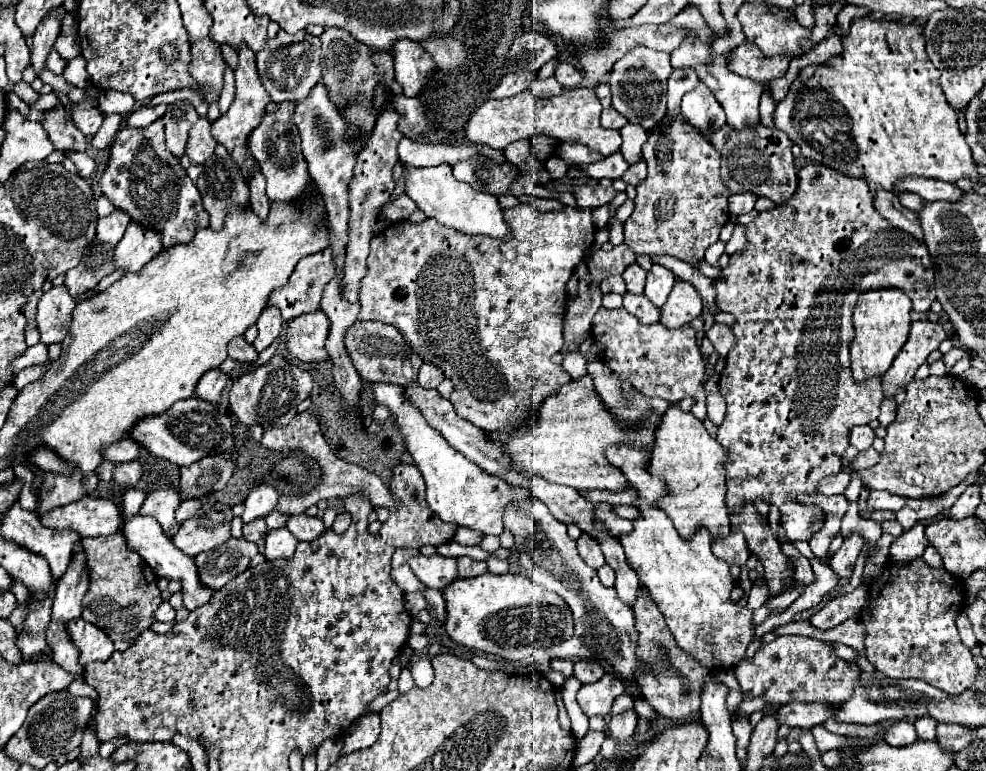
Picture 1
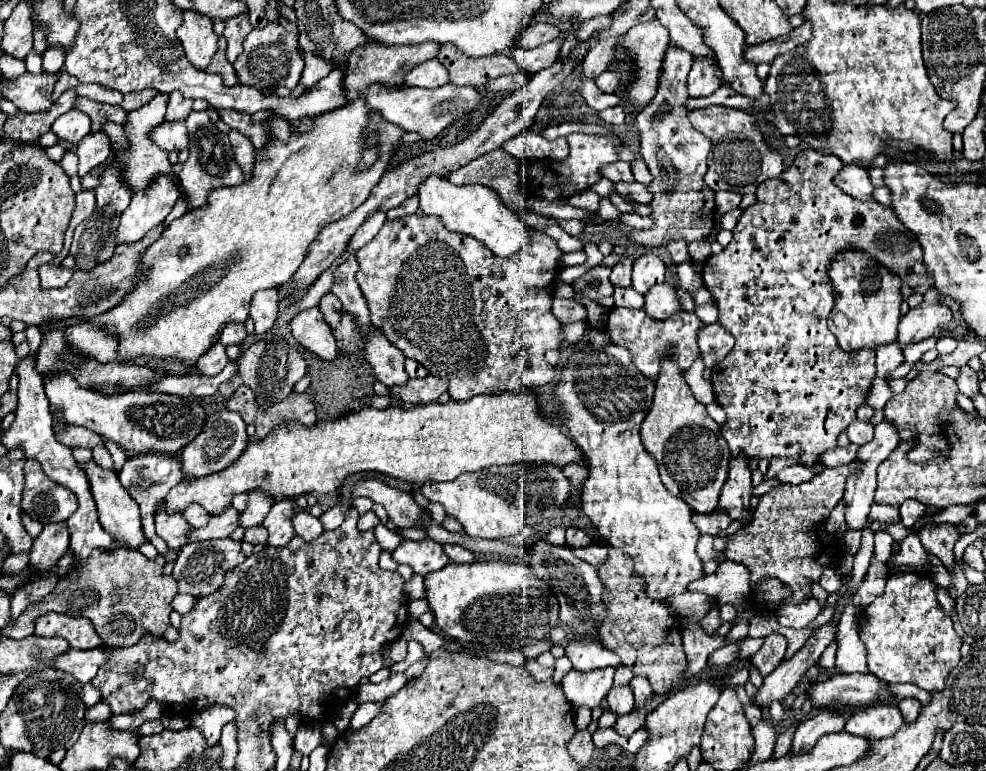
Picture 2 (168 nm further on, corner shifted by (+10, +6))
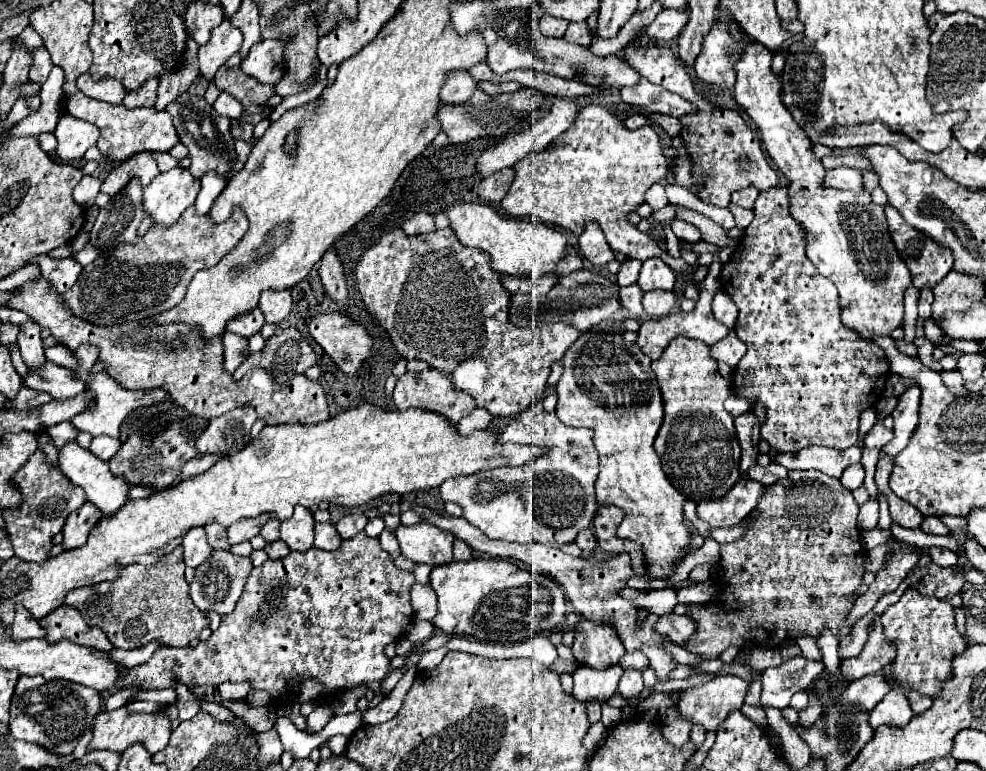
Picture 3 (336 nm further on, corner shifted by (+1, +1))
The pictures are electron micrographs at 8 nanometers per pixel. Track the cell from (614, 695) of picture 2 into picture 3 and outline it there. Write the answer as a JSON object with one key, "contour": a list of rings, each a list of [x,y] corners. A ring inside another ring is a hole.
{"contour":[[[635,669],[625,671],[623,677],[621,677],[621,681],[619,681],[619,693],[623,697],[631,699],[631,697],[637,697],[641,693],[641,689],[643,689],[643,677],[641,677],[641,673],[635,671]]]}

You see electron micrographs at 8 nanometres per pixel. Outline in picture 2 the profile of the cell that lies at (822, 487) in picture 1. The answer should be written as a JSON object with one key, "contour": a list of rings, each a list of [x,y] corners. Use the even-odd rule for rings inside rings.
{"contour":[[[788,466],[776,474],[776,478],[780,478],[780,482],[788,482],[788,484],[808,482],[808,480],[812,480],[812,476],[816,476],[816,472],[812,468],[804,468],[804,466]]]}

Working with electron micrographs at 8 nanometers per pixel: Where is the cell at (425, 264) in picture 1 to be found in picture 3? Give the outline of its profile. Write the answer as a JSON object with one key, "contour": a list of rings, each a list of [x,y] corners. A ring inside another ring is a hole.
{"contour":[[[393,229],[391,233],[385,233],[377,245],[369,247],[357,269],[355,269],[355,277],[357,277],[357,287],[359,287],[359,293],[363,297],[363,303],[367,305],[367,311],[379,321],[379,325],[389,333],[397,353],[401,357],[407,357],[407,359],[421,359],[421,361],[427,361],[429,367],[435,367],[439,369],[443,375],[447,375],[451,379],[451,383],[455,385],[457,391],[465,391],[469,393],[475,401],[477,401],[477,407],[483,407],[483,409],[489,409],[495,417],[511,417],[511,415],[517,415],[521,413],[523,409],[527,409],[531,405],[533,399],[537,399],[545,387],[547,387],[547,377],[551,373],[551,365],[555,361],[561,361],[565,351],[577,341],[579,337],[579,331],[571,325],[565,325],[565,323],[553,323],[553,325],[543,325],[543,327],[515,327],[511,325],[509,317],[507,317],[507,307],[509,307],[509,299],[511,299],[511,293],[507,293],[499,281],[499,273],[495,273],[491,267],[489,267],[489,255],[479,251],[479,249],[469,249],[465,245],[461,245],[453,233],[453,229],[437,229],[435,233],[425,233],[425,235],[417,235],[417,237],[409,237],[405,235],[403,229]]]}

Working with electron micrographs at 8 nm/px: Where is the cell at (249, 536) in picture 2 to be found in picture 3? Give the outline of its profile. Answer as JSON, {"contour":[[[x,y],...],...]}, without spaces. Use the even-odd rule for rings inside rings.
{"contour":[[[279,539],[279,541],[273,541],[273,543],[267,543],[265,545],[265,551],[267,551],[267,555],[269,555],[269,559],[283,559],[283,557],[287,557],[289,555],[289,547]]]}

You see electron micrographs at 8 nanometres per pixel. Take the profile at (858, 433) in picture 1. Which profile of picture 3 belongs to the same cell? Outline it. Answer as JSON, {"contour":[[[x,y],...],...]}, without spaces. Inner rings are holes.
{"contour":[[[877,423],[867,433],[865,447],[869,447],[869,449],[881,449],[881,445],[887,445],[891,439],[893,439],[893,431],[887,429],[883,423]]]}

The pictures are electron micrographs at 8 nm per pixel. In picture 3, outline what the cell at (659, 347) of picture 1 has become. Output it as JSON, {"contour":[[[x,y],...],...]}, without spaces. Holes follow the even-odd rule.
{"contour":[[[715,253],[715,263],[709,267],[709,273],[707,273],[707,277],[705,277],[705,281],[703,281],[701,297],[699,297],[697,305],[695,305],[695,311],[691,311],[691,313],[683,313],[683,311],[681,311],[681,313],[673,313],[673,315],[667,315],[667,317],[663,317],[663,319],[645,321],[645,323],[641,325],[639,337],[637,337],[637,345],[643,349],[643,353],[651,355],[651,359],[657,361],[657,359],[661,357],[661,349],[665,349],[665,347],[669,345],[669,341],[675,339],[677,335],[687,335],[687,337],[699,339],[699,341],[703,341],[703,343],[707,343],[707,345],[715,345],[717,341],[721,341],[723,337],[729,335],[731,329],[725,327],[723,323],[719,323],[719,321],[713,317],[713,313],[711,313],[711,301],[713,301],[715,293],[721,289],[721,285],[719,285],[719,275],[721,275],[721,265],[719,265],[719,255]]]}

